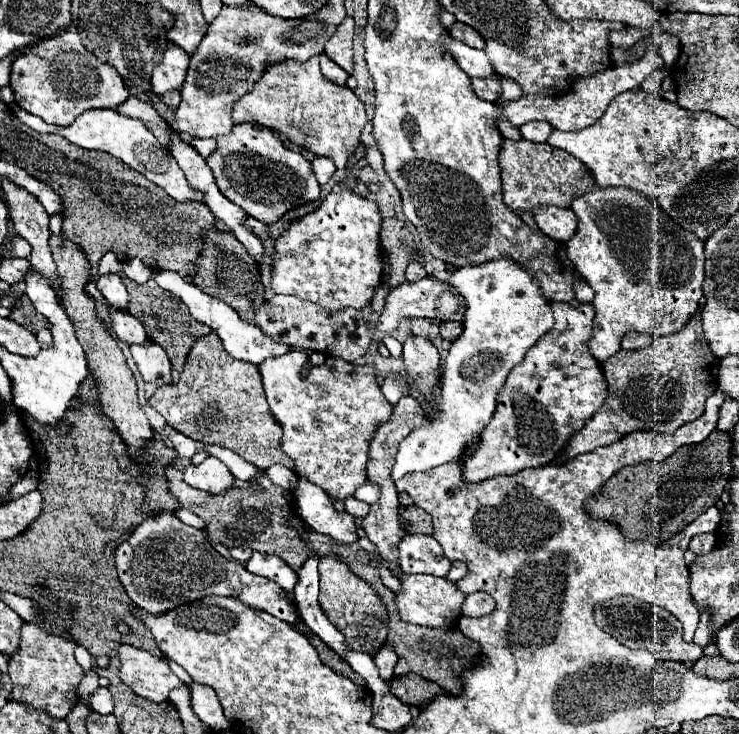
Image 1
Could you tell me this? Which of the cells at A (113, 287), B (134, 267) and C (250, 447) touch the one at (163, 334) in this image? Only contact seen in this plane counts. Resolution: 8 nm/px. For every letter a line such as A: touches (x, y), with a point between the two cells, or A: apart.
A: touches (126, 291)
B: touches (134, 280)
C: touches (188, 356)

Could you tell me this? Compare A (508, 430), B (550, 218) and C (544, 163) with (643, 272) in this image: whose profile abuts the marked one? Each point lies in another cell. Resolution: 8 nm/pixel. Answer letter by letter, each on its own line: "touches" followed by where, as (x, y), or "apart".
A: touches (591, 334)
B: touches (577, 225)
C: touches (580, 196)

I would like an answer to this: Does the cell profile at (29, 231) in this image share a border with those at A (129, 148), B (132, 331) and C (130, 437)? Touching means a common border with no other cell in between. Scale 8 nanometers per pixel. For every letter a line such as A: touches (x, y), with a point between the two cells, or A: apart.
A: apart
B: apart
C: touches (53, 262)

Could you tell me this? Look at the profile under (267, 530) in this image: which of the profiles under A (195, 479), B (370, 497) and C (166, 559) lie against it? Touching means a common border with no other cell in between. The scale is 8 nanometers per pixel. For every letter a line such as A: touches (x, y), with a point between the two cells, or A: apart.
A: touches (202, 489)
B: apart
C: touches (207, 537)

